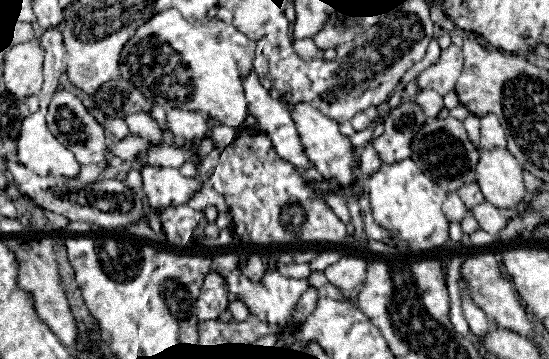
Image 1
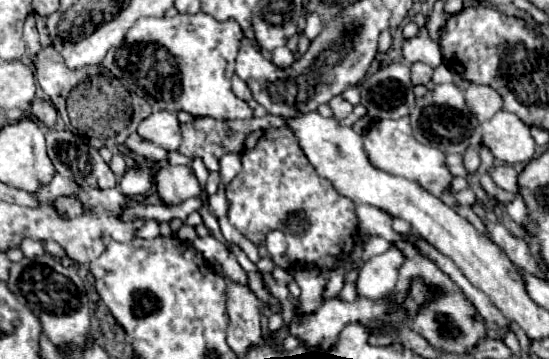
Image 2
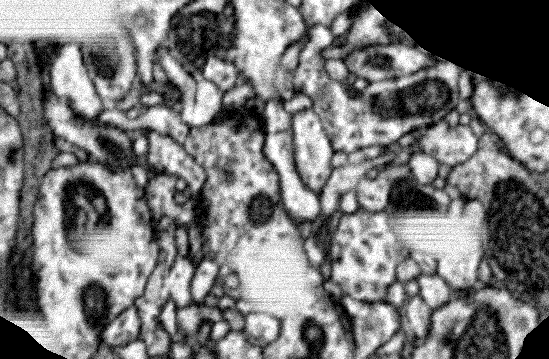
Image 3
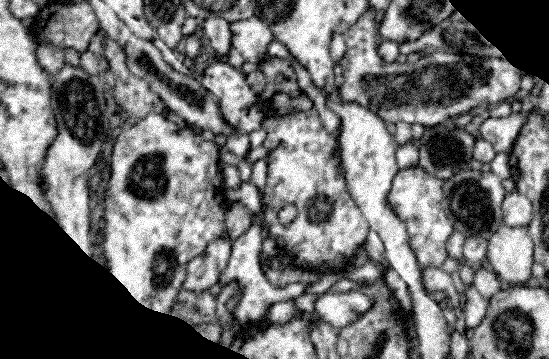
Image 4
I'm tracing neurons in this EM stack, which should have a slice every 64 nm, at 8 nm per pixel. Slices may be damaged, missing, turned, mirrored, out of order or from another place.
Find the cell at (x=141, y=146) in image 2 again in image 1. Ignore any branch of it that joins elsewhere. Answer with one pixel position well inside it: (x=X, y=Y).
(x=117, y=126)

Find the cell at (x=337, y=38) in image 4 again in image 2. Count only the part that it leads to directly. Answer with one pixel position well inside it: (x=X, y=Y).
(x=242, y=91)

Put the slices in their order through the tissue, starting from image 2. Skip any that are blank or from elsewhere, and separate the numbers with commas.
2, 4, 1, 3

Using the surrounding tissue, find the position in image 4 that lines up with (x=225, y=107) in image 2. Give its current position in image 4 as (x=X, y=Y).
(x=311, y=60)

